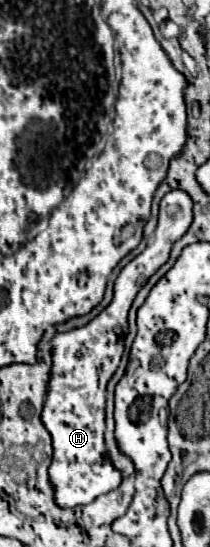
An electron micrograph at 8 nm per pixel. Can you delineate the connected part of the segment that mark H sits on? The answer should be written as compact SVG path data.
M173 190L163 196L159 204L159 222L155 242L149 244L137 258L133 258L115 280L113 302L87 326L71 332L55 334L51 342L51 372L47 382L45 406L41 422L53 440L53 462L49 466L49 480L55 488L55 504L59 508L75 508L93 502L99 494L111 492L121 484L121 472L113 468L105 454L105 388L119 366L123 354L123 338L127 330L127 312L139 288L155 270L167 262L171 246L187 232L193 220L193 202L181 192Z

